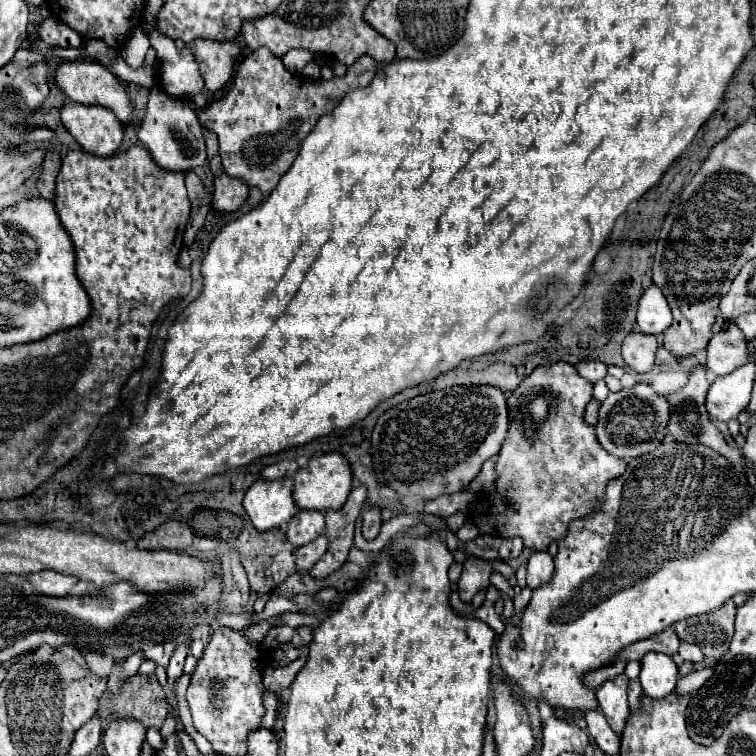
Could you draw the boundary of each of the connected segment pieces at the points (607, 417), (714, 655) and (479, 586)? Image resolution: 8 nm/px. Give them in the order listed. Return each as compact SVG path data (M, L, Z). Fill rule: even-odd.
M637 384L633 388L623 388L611 392L599 406L599 420L595 424L597 442L623 460L637 458L641 454L653 452L665 440L665 426L669 420L669 402L665 396L655 394L651 386Z
M729 600L719 610L681 620L673 628L683 642L697 644L705 658L719 660L725 654L725 650L729 650L729 642L735 632L733 624L735 604L733 600Z
M467 556L463 562L463 572L457 582L459 586L459 596L463 602L471 602L471 598L489 586L489 576L491 568L498 571L506 579L510 579L515 571L505 562L500 560L483 560L477 556Z

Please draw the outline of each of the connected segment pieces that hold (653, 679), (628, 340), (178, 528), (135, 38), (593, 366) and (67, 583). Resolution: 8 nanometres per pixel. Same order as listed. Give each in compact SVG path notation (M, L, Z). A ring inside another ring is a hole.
M649 652L641 660L639 682L643 692L651 698L665 698L677 684L677 664L671 656Z
M631 332L623 340L623 358L635 372L649 372L655 362L655 350L659 342L655 336Z
M169 520L151 534L145 534L137 542L137 546L139 549L147 550L181 550L181 548L189 548L193 538L194 532L187 524Z
M137 26L137 30L133 30L125 48L121 50L121 56L131 68L137 68L137 66L143 66L147 50L149 50L149 38L147 38L143 26Z
M581 360L579 364L575 364L575 370L589 382L597 382L601 378L605 378L607 374L607 366L603 362L597 362L597 360Z
M53 570L29 574L27 578L29 578L29 582L31 582L41 594L49 594L49 596L65 596L65 594L79 582L79 580L73 578L73 576L57 574L57 572L53 572Z

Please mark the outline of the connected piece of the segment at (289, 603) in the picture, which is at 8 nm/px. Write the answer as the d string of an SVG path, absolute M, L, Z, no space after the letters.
M271 597L265 605L265 608L260 613L253 613L253 619L257 622L261 620L268 619L272 616L280 615L280 613L291 612L291 613L301 613L300 608L297 604L288 598L285 597Z

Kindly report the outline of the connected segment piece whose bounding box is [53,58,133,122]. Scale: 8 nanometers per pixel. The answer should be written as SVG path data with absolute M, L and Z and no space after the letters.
M73 60L73 62L63 62L61 66L57 66L55 70L55 76L53 76L53 82L59 90L63 90L73 102L79 102L79 104L99 104L99 106L105 106L109 110L115 112L115 116L121 120L121 122L129 122L131 114L133 114L133 106L131 106L131 100L123 88L123 84L117 80L117 76L105 68L101 62L97 60Z

